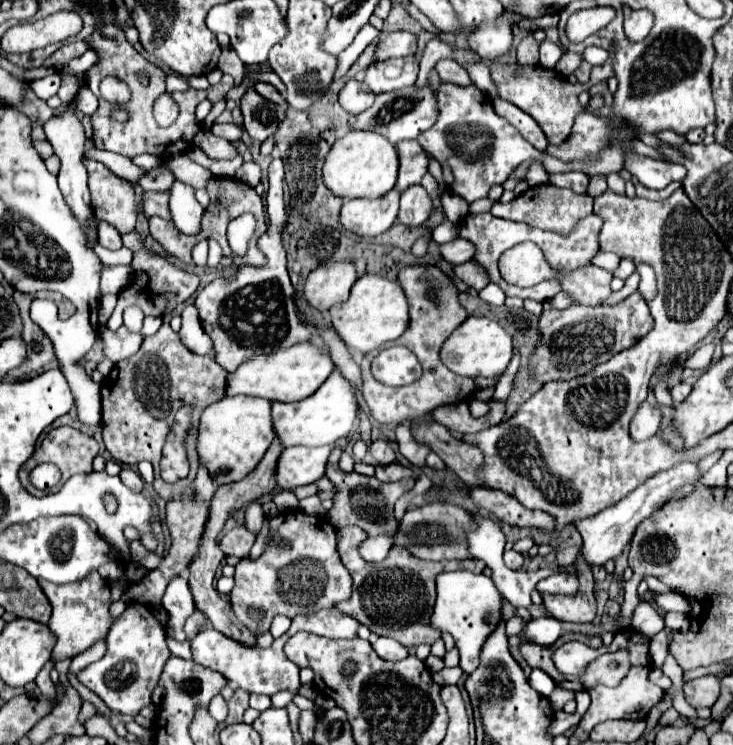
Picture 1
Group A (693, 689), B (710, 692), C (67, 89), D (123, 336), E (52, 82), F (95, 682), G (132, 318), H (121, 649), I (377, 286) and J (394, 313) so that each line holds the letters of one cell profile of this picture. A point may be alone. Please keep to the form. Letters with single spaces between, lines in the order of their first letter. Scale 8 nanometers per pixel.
A B
C
D
E
F H
G
I J

